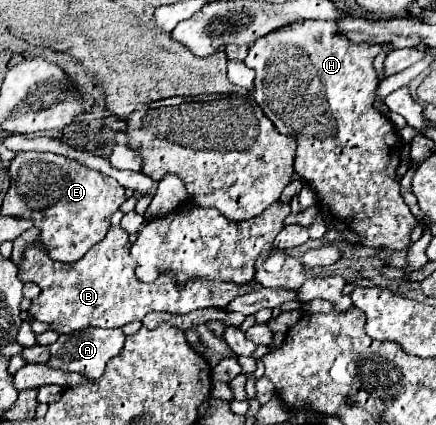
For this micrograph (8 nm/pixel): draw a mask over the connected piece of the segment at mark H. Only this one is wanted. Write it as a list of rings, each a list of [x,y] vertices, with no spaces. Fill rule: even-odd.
[[[298,20],[258,38],[244,60],[256,72],[254,100],[282,134],[294,134],[298,148],[294,158],[296,174],[316,192],[318,206],[344,222],[362,246],[384,250],[406,250],[410,234],[418,224],[416,216],[400,196],[396,170],[400,166],[400,136],[394,124],[374,108],[374,90],[378,76],[372,66],[380,50],[392,50],[380,44],[352,44],[336,34],[338,26],[324,20]]]

